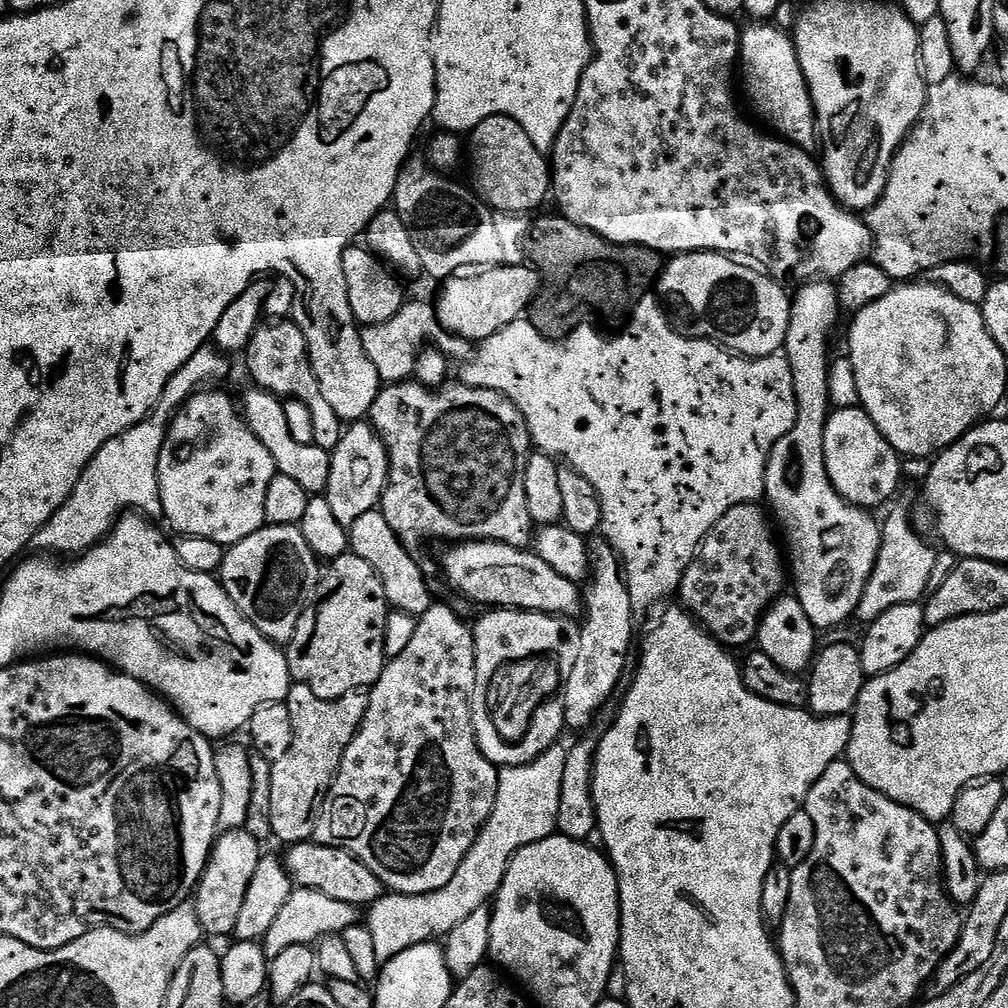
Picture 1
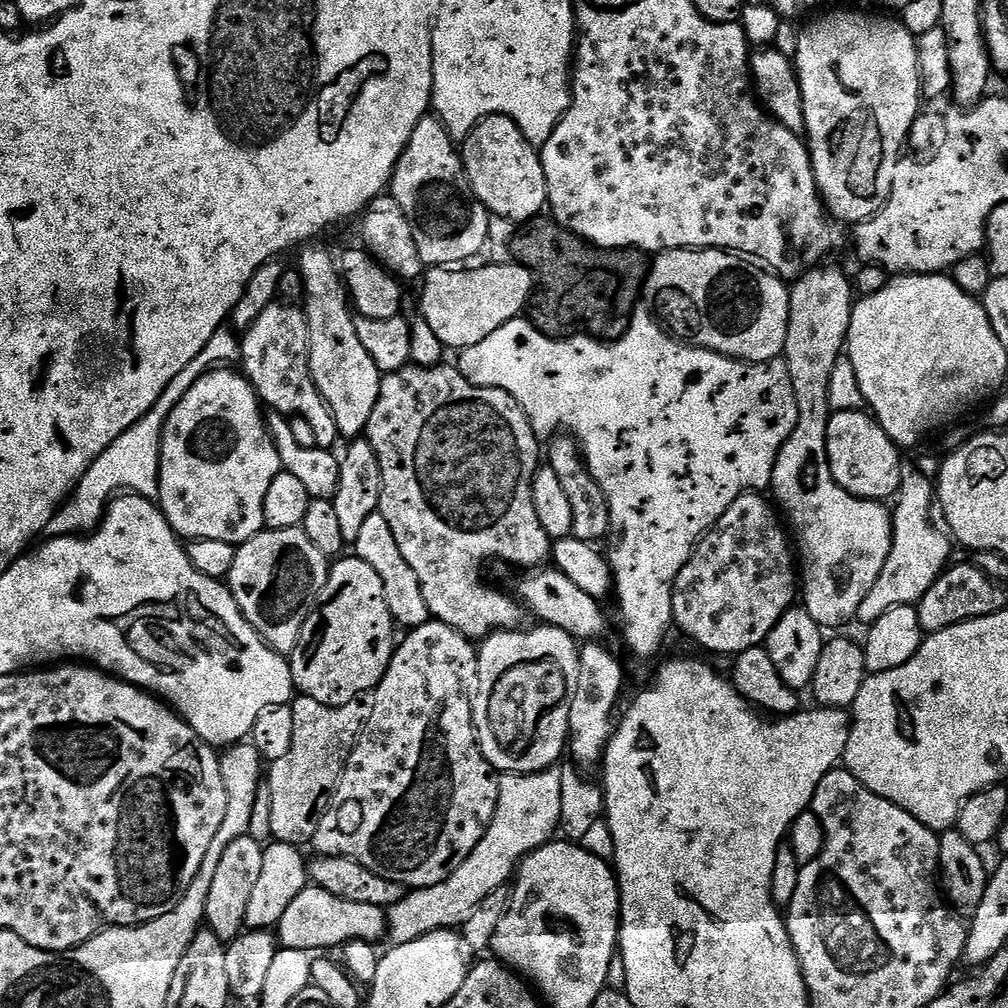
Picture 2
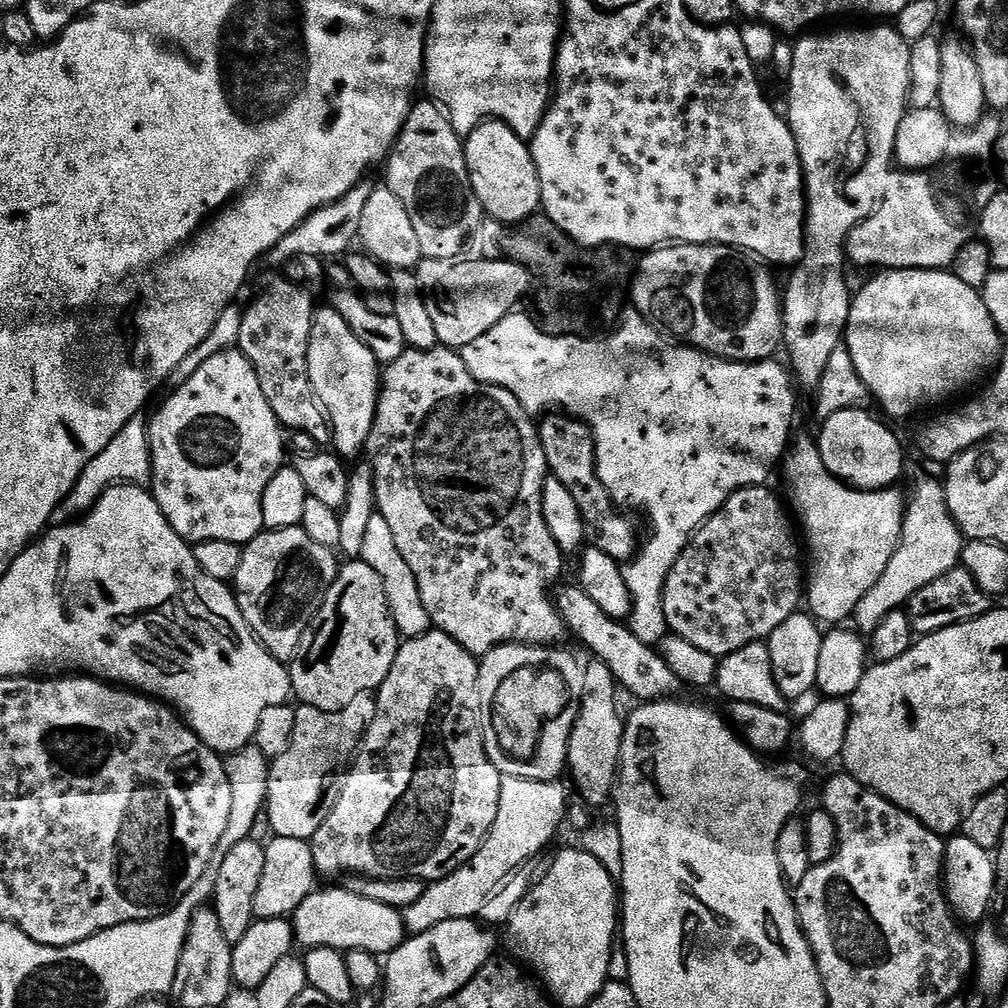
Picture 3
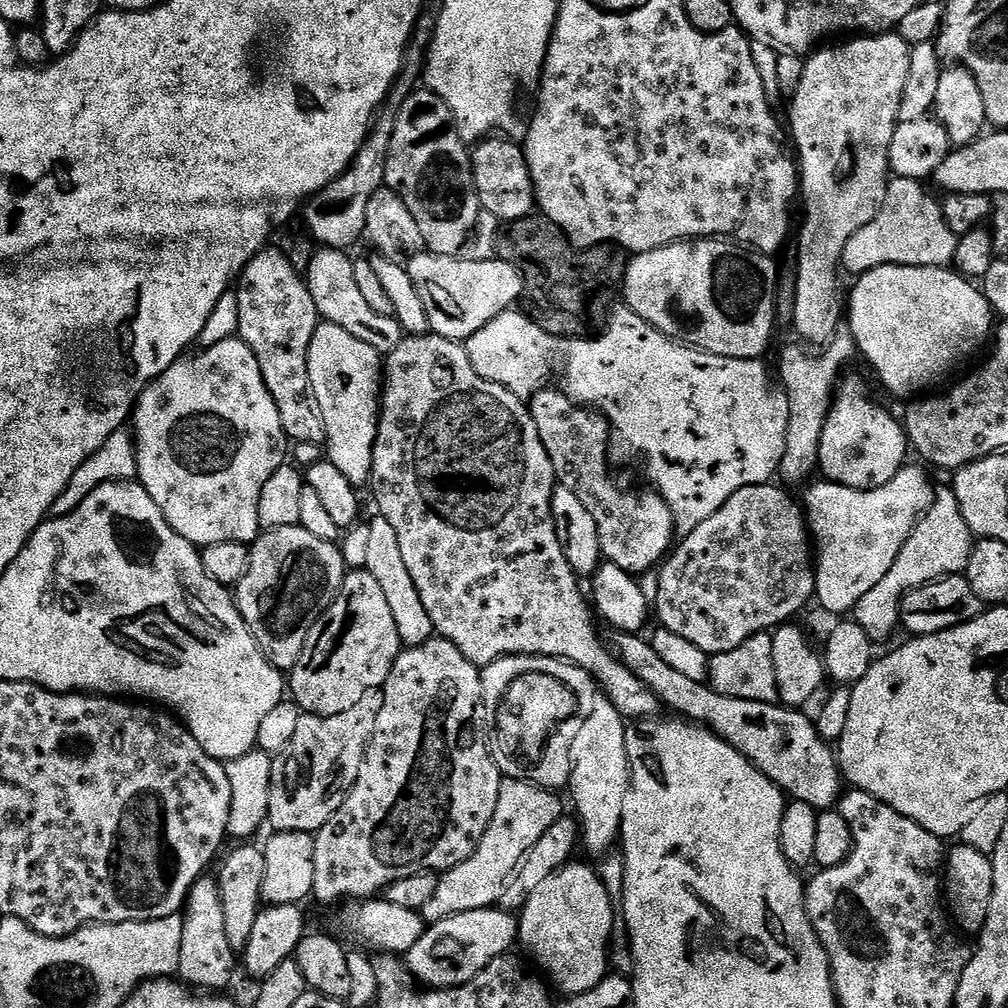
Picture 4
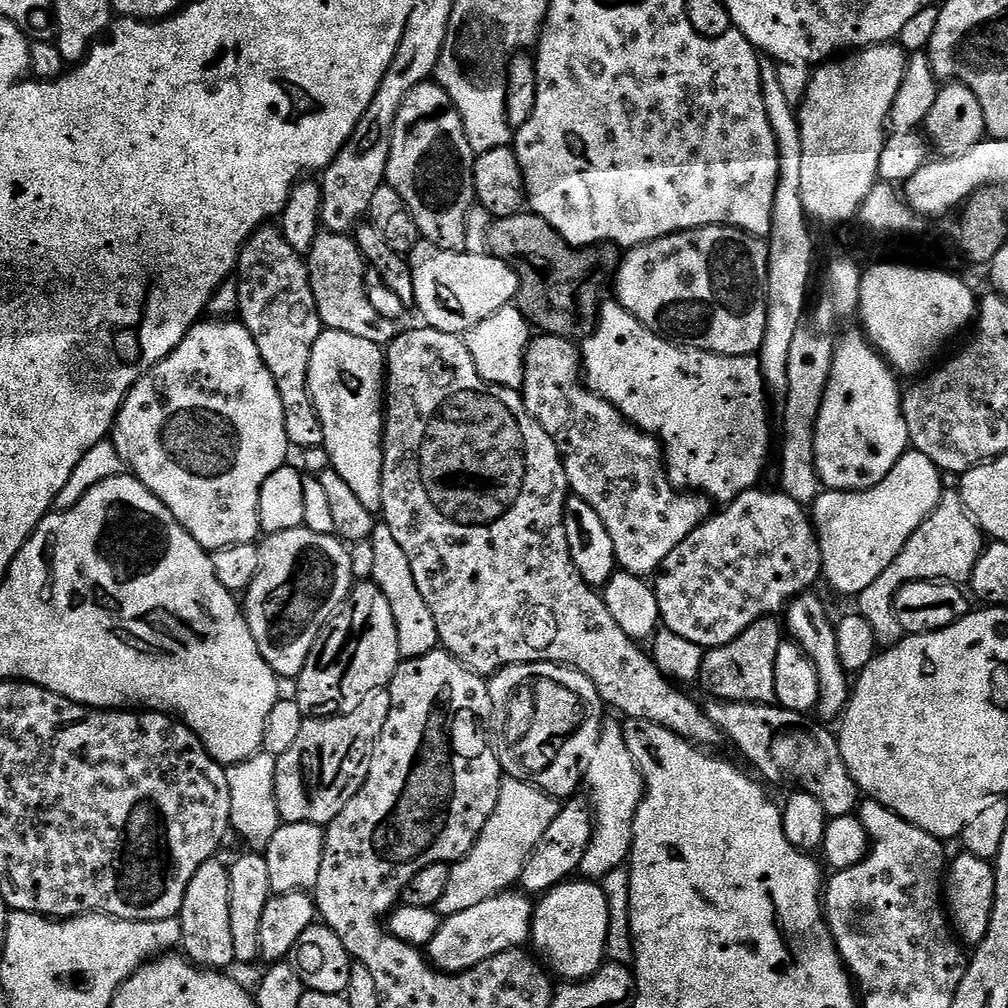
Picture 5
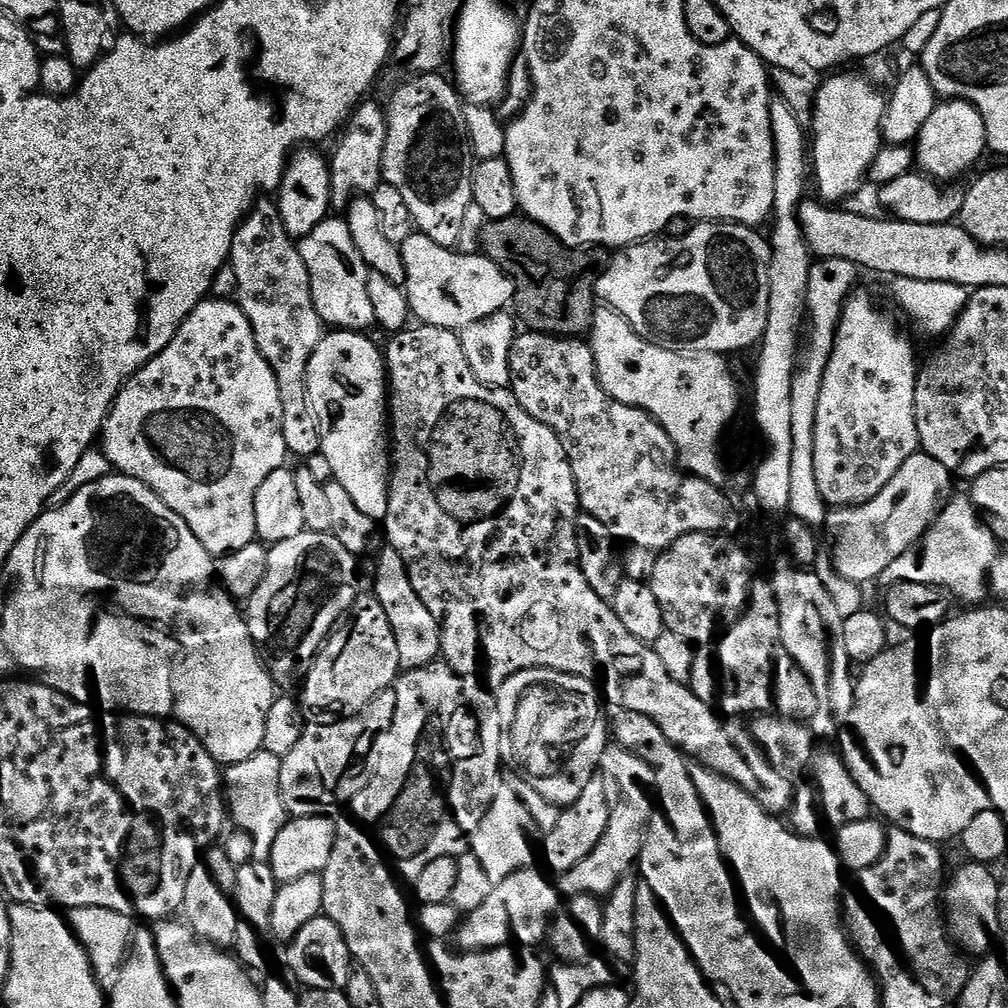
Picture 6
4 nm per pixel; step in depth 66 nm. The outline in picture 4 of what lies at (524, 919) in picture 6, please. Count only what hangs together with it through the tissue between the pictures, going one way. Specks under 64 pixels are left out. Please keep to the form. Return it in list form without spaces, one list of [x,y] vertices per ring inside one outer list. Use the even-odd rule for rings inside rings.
[[[499,906],[470,910],[425,927],[422,938],[418,938],[406,954],[406,967],[421,985],[429,989],[457,988],[486,970],[494,958],[511,953],[517,940],[518,920],[511,911],[504,911]]]

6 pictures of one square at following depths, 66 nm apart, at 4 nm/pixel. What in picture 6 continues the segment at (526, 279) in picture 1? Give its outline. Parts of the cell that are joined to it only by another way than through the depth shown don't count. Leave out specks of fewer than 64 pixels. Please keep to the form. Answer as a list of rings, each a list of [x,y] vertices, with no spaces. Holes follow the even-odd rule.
[[[423,234],[410,235],[399,249],[410,312],[415,319],[417,316],[417,321],[439,328],[462,330],[495,312],[505,311],[513,303],[516,285],[512,277],[483,254],[443,248]]]

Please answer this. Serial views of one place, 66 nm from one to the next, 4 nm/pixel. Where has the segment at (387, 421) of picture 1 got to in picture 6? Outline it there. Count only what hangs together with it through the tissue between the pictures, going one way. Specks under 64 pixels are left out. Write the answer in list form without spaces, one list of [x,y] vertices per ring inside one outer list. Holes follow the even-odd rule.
[[[421,323],[420,328],[405,327],[395,333],[386,348],[386,376],[390,381],[390,479],[388,481],[388,515],[382,521],[387,543],[406,562],[410,582],[414,590],[426,602],[430,614],[440,621],[440,656],[443,663],[452,667],[459,676],[476,676],[476,668],[484,668],[483,679],[489,685],[505,684],[514,674],[531,668],[549,668],[575,676],[585,676],[587,680],[598,682],[602,696],[613,709],[634,710],[650,718],[663,730],[666,738],[685,756],[691,756],[697,764],[705,764],[712,772],[718,772],[730,778],[740,788],[750,793],[757,802],[777,818],[792,808],[792,799],[796,788],[792,785],[793,777],[787,771],[773,764],[772,759],[764,753],[760,743],[752,737],[749,725],[736,718],[721,714],[713,705],[702,702],[698,694],[692,692],[688,684],[674,682],[666,671],[666,665],[658,658],[655,647],[644,643],[630,634],[613,605],[602,599],[586,582],[586,574],[580,569],[580,541],[578,539],[578,517],[581,515],[580,490],[576,482],[576,470],[572,467],[569,449],[565,441],[543,419],[532,416],[518,402],[512,391],[504,386],[483,384],[470,370],[466,350],[462,350],[459,335],[451,328],[439,328],[433,324]]]

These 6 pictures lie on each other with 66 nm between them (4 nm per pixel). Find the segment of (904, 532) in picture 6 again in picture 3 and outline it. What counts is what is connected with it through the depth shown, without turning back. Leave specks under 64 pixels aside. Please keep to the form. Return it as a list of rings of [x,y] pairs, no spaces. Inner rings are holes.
[[[815,439],[800,440],[796,449],[794,448],[795,444],[787,453],[782,468],[784,466],[784,480],[788,483],[789,494],[792,495],[791,511],[802,529],[807,555],[808,552],[812,555],[812,564],[810,560],[810,567],[806,572],[806,608],[817,621],[836,626],[855,613],[866,590],[870,590],[870,586],[874,586],[874,582],[882,578],[882,570],[890,566],[890,558],[894,558],[894,550],[900,545],[906,500],[903,495],[900,497],[896,493],[895,487],[879,492],[866,492],[831,476],[822,462],[822,454]]]

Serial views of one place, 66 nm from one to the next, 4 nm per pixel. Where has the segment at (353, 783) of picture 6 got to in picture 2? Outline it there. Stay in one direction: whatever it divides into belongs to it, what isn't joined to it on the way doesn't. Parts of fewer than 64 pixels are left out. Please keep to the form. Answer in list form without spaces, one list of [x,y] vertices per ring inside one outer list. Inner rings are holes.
[[[303,694],[297,695],[291,705],[294,714],[292,749],[286,758],[271,761],[269,768],[272,769],[266,772],[268,796],[272,799],[268,824],[279,843],[308,846],[316,836],[320,820],[328,810],[329,797],[335,793],[352,749],[358,743],[362,724],[356,721],[353,709],[348,706],[331,708]]]

